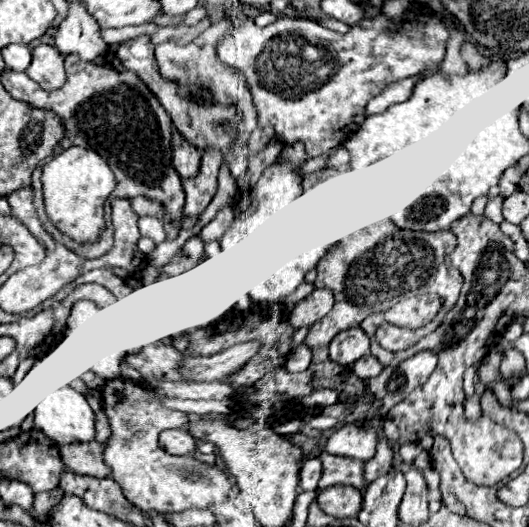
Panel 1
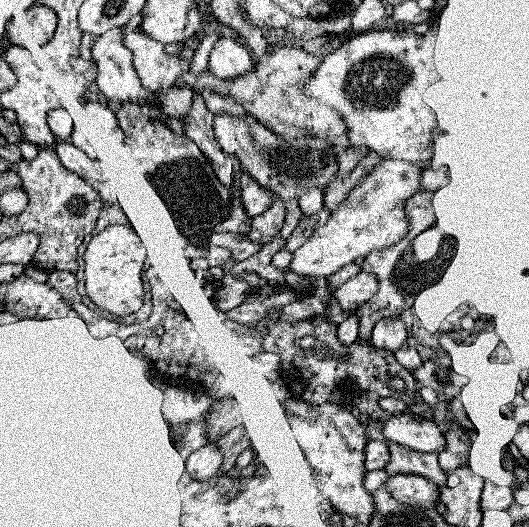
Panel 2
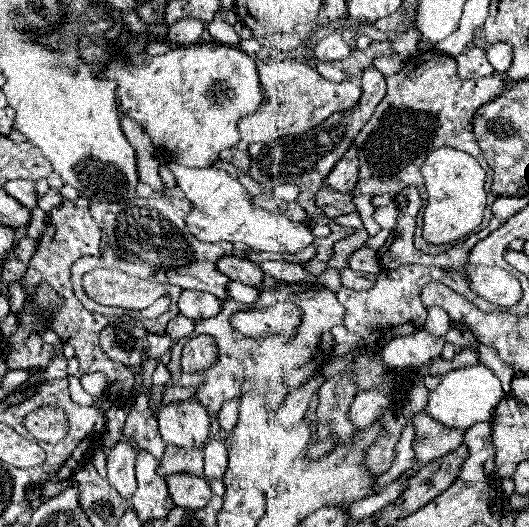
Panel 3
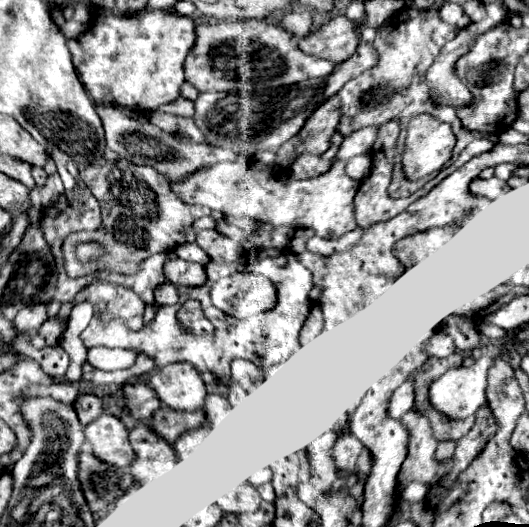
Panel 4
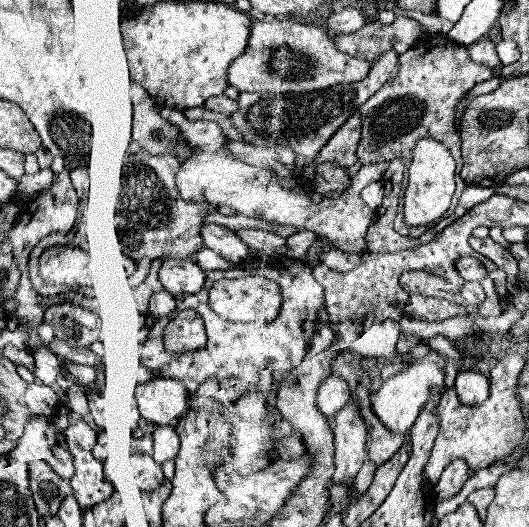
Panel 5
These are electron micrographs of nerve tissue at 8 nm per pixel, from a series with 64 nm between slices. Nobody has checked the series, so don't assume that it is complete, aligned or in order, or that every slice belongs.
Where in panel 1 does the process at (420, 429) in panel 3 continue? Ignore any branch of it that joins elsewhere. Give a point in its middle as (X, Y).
(86, 460)

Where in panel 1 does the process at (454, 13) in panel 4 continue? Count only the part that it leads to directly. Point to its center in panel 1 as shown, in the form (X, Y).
(48, 68)

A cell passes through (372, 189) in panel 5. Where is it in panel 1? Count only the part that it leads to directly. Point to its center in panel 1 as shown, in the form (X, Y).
(149, 228)

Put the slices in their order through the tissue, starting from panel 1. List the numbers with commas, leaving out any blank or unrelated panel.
1, 2, 3, 5, 4

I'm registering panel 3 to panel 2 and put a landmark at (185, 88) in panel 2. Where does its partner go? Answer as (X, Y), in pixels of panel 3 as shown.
(376, 56)

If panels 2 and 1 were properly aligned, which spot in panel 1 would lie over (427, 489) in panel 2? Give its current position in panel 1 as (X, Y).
(354, 501)

